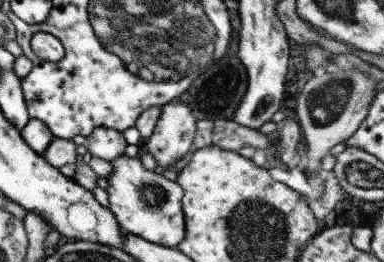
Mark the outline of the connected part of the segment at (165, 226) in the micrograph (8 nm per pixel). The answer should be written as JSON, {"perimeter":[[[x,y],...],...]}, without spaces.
{"perimeter":[[[123,153],[114,159],[110,162],[113,171],[106,178],[106,192],[108,208],[120,229],[160,246],[178,246],[178,242],[184,240],[184,213],[180,202],[182,188],[161,174],[145,170],[136,156],[128,157]]]}

